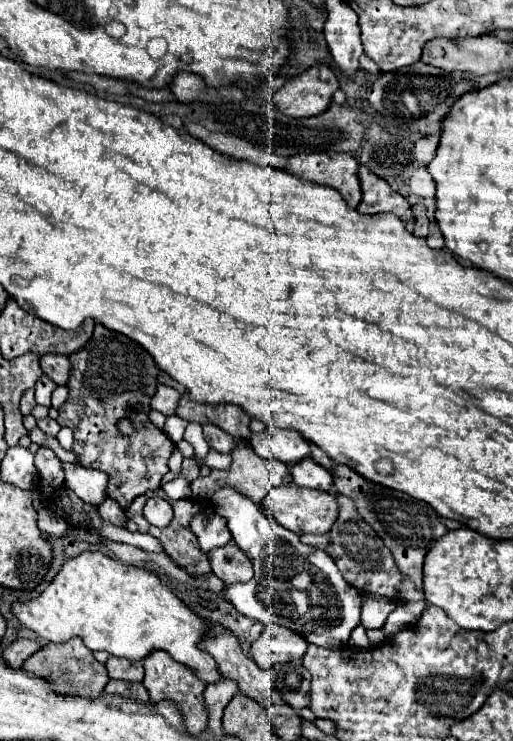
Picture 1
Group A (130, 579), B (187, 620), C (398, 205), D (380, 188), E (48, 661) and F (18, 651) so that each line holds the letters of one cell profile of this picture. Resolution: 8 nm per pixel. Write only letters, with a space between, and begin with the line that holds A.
A B
C D
E
F

